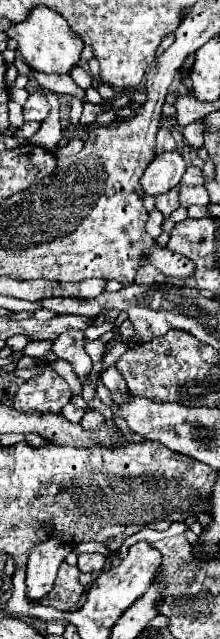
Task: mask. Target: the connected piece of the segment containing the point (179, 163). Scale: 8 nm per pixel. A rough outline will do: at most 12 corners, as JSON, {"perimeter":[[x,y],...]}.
{"perimeter":[[178,151],[160,153],[142,175],[144,197],[174,189],[186,171]]}

